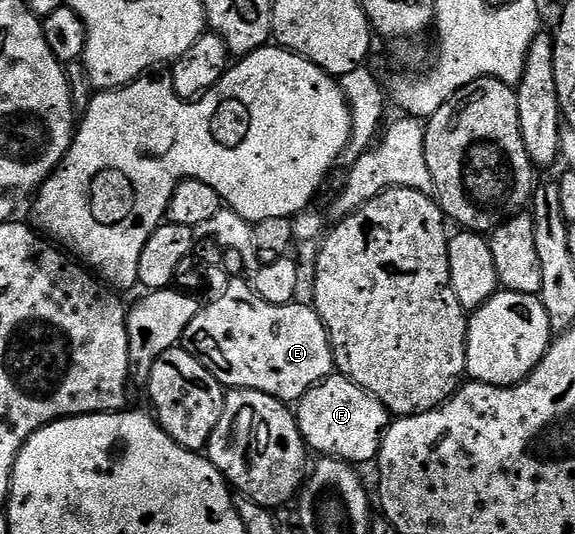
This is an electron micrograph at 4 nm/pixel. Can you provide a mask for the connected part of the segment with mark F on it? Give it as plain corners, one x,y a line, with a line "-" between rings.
341,373
329,375
327,379
321,379
316,386
308,389
308,393
304,393
302,398
297,400
296,418
302,439
311,452
319,451
317,453
319,456
327,459
341,459
342,462
351,465
373,464
377,460
382,438
386,436
386,428
392,422
391,412
386,410
375,395
365,391
363,387
356,385

